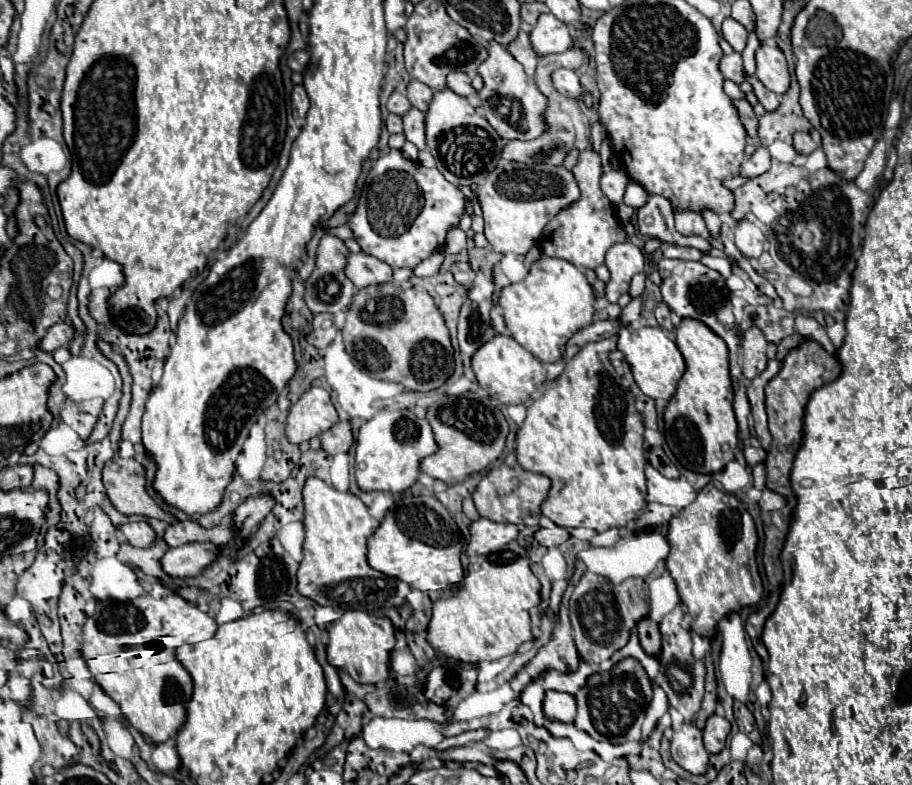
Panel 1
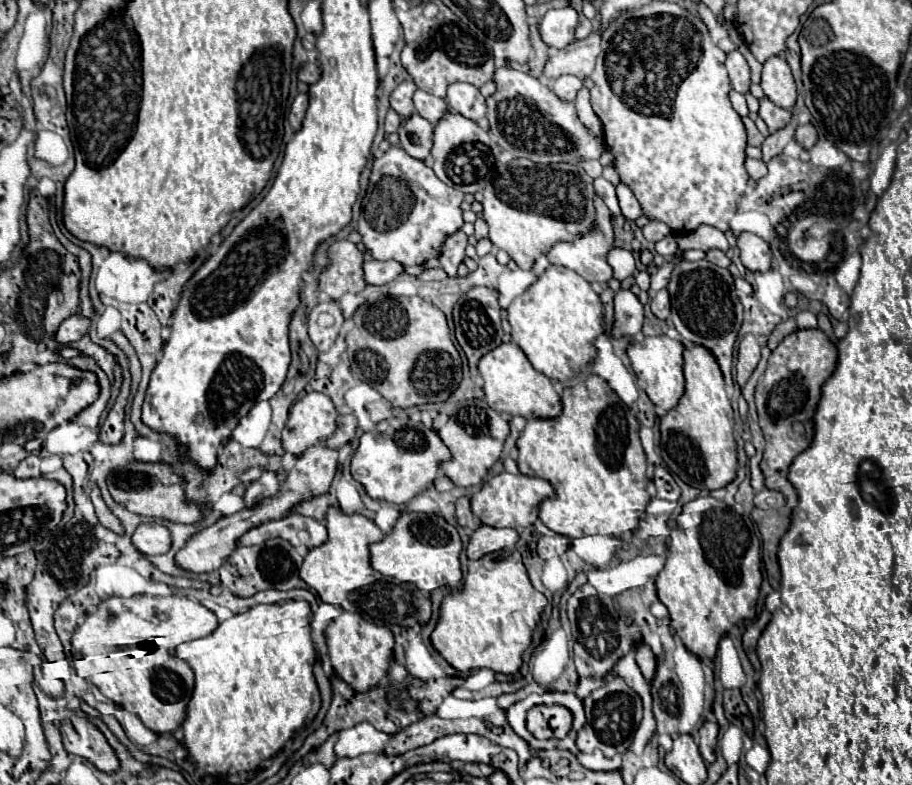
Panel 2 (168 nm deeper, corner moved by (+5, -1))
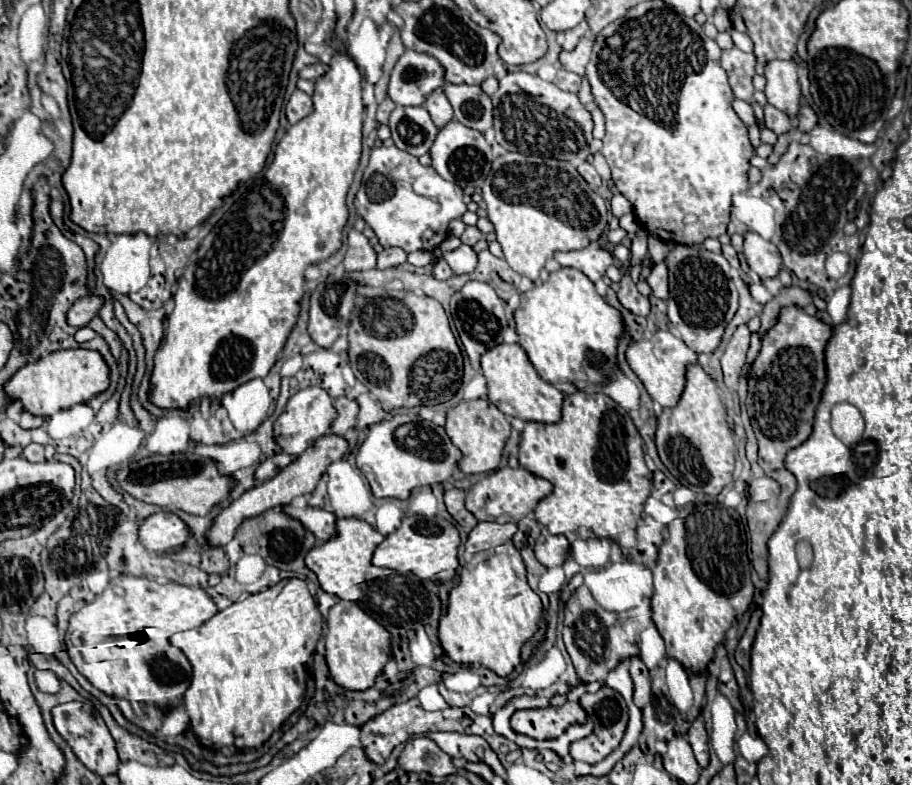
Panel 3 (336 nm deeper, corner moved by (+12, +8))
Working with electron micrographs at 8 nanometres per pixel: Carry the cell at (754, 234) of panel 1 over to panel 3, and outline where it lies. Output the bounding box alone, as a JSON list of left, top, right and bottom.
[744,232,782,278]

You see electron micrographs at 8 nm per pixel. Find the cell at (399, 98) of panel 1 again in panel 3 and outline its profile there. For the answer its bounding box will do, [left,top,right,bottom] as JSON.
[388,50,444,106]

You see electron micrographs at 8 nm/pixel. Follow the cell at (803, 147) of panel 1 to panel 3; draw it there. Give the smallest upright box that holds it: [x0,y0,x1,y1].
[796,106,818,132]

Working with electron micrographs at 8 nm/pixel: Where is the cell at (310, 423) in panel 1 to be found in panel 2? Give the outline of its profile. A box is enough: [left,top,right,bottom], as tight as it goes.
[283,391,337,455]

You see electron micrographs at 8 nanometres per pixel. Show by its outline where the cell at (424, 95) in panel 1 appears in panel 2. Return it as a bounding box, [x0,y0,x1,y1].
[413,91,449,125]

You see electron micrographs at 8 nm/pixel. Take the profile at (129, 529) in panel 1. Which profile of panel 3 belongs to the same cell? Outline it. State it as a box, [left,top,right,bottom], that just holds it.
[138,512,190,554]

